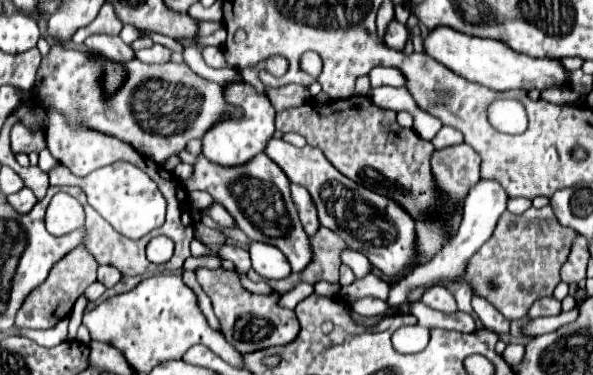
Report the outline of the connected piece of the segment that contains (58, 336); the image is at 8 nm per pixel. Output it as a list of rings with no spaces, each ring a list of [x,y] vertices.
[[[64,318],[48,330],[30,330],[27,328],[20,328],[19,330],[21,336],[30,338],[41,346],[51,348],[68,340],[68,325],[69,318]]]

